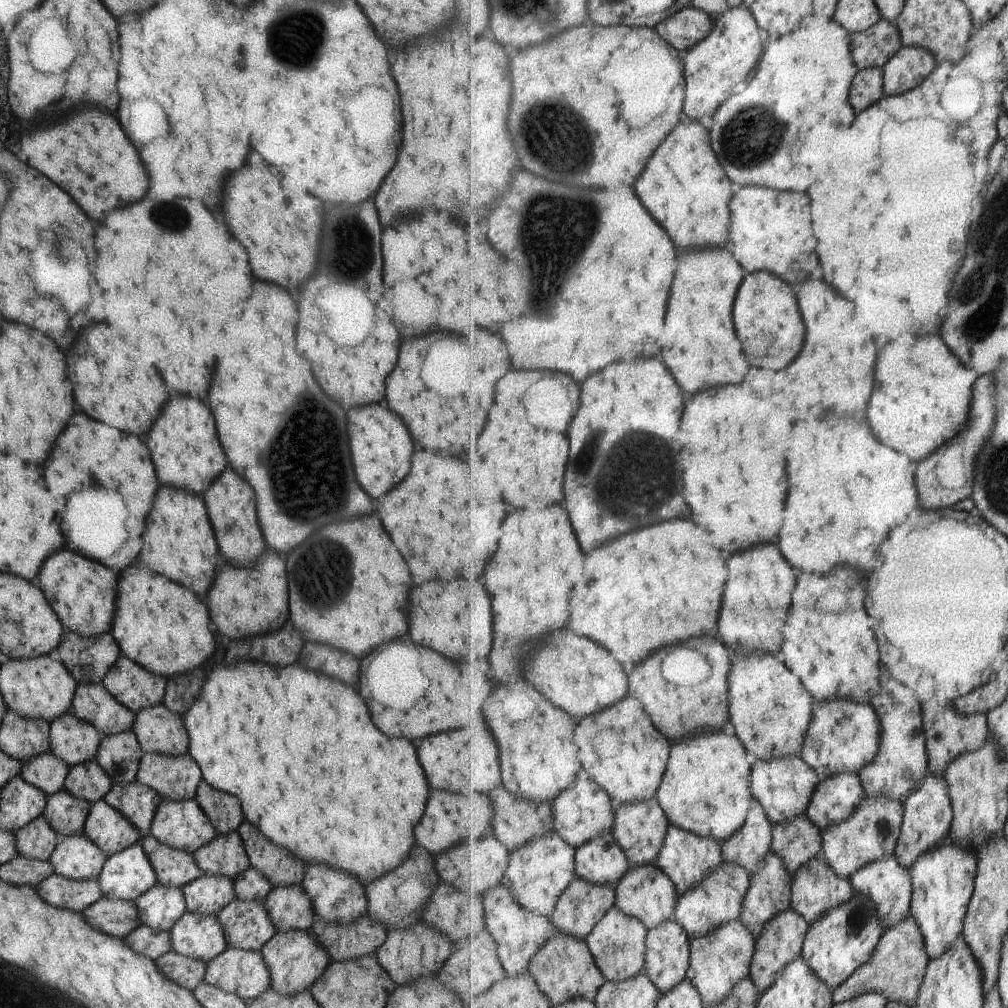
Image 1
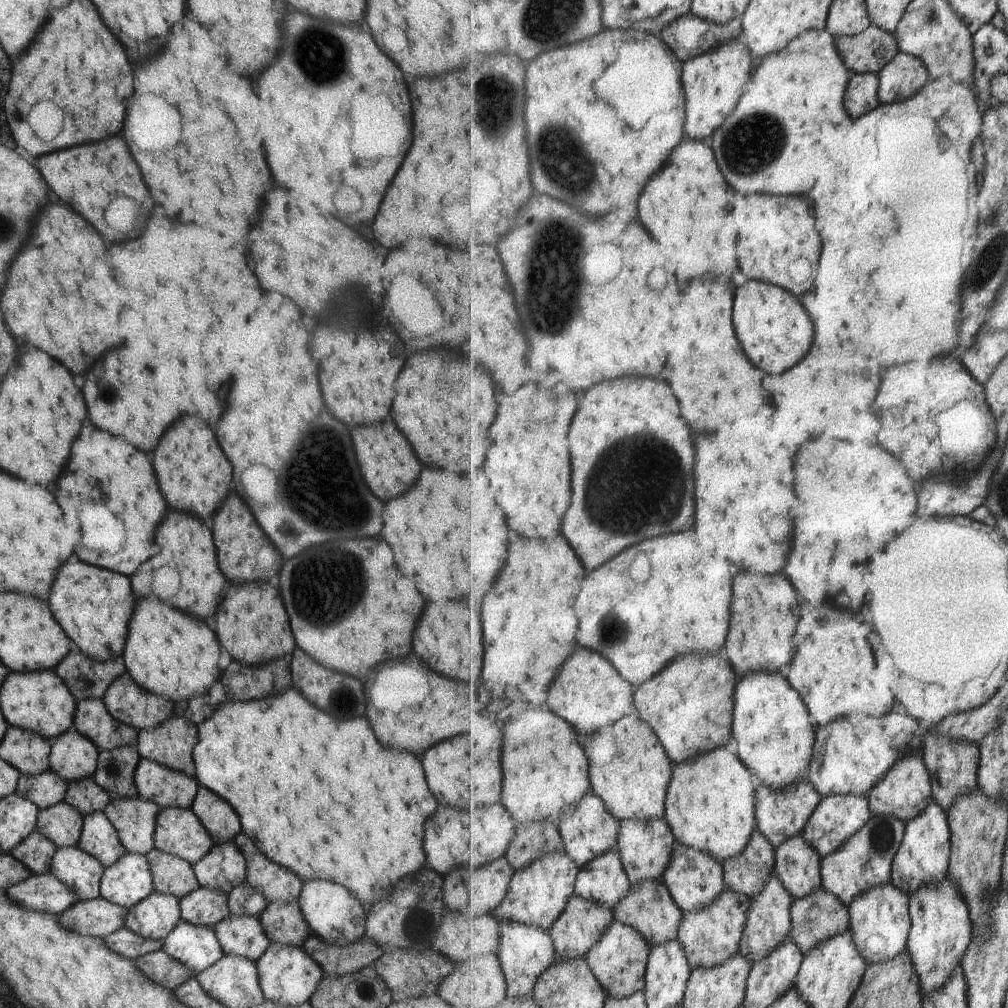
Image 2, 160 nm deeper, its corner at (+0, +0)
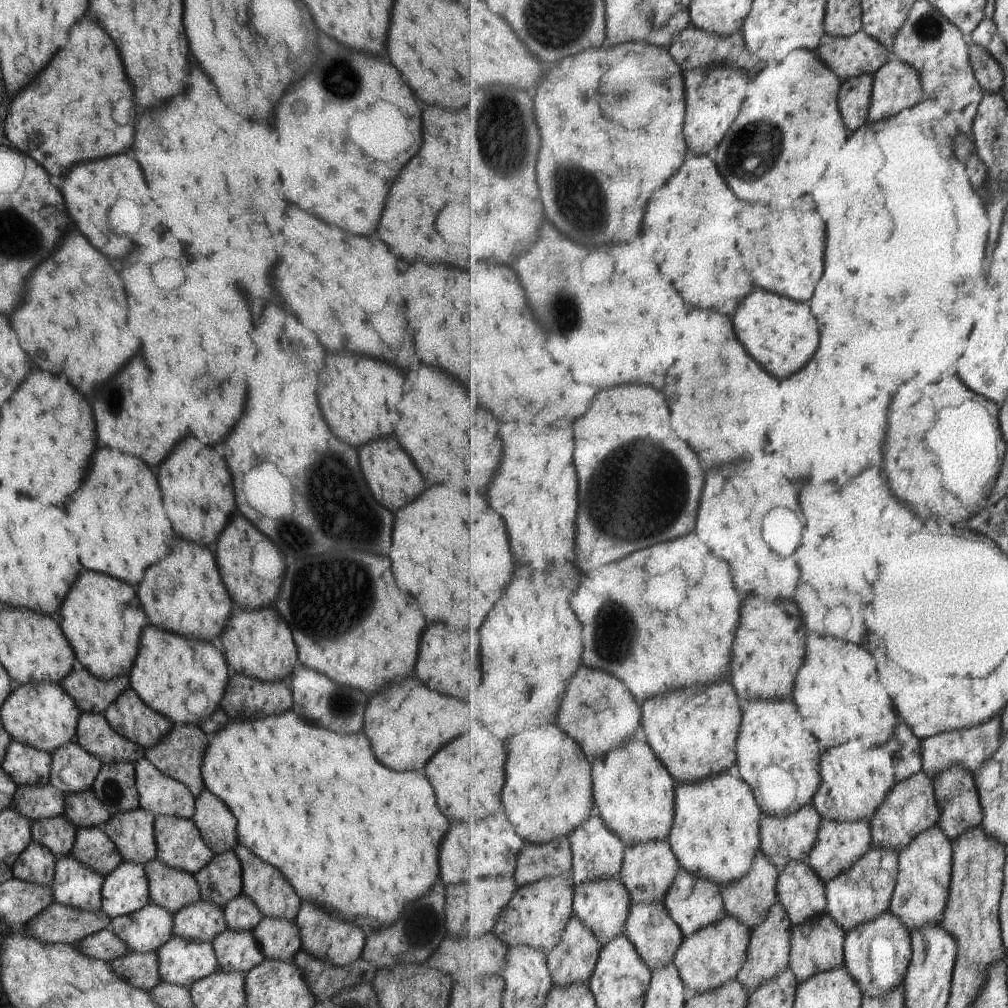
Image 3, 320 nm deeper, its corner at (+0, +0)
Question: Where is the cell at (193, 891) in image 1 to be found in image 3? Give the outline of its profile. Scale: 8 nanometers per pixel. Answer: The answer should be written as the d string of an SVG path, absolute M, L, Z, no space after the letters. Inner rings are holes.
M202 897L185 904L173 915L172 935L199 942L213 940L226 928L223 909Z

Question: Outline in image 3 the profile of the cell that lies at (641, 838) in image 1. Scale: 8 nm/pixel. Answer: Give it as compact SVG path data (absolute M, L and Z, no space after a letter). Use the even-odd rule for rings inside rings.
M651 840L651 842L627 844L621 878L625 888L631 894L632 904L642 904L643 902L664 904L665 896L669 893L669 888L673 886L679 870L680 863L671 844L665 840Z

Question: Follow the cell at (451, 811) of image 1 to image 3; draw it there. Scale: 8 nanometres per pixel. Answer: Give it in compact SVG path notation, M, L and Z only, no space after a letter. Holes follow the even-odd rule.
M489 816L486 820L459 820L451 822L439 846L439 878L445 884L481 880L501 874L515 875L517 856L525 840L516 832L509 816Z

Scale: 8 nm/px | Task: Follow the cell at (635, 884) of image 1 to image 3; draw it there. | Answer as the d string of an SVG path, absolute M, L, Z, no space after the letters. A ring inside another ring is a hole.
M659 902L632 904L625 930L627 938L633 942L633 946L637 948L643 962L649 966L651 971L674 962L673 958L675 958L677 952L681 949L681 944L685 941L681 926L673 920L673 916L669 914L669 910L664 904L659 904Z

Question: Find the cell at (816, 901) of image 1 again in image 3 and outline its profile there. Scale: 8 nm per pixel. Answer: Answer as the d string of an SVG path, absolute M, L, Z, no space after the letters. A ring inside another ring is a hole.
M827 912L820 916L813 916L803 924L792 926L792 951L790 966L799 980L799 985L807 982L811 976L845 964L844 946L847 930L843 930L837 920L831 918Z

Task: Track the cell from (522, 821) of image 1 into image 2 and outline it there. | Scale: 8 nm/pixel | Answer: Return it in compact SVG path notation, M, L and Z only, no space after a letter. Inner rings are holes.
M553 822L517 823L516 840L508 848L505 857L515 871L521 871L549 855L563 852L565 852L564 840Z

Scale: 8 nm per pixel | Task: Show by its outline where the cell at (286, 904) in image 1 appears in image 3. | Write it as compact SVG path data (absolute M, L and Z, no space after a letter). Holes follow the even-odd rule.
M262 916L251 934L266 958L275 958L277 961L292 960L293 955L301 948L299 928L295 920Z

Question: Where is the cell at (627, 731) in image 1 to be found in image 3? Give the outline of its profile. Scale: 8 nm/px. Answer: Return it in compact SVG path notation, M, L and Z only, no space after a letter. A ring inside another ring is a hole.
M633 738L593 764L593 794L601 818L626 844L668 841L676 818L675 778L645 738Z

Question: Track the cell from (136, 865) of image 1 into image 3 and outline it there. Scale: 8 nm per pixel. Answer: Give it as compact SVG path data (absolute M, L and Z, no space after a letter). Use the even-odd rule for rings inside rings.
M122 861L104 876L100 891L101 909L109 918L131 914L150 901L143 865Z

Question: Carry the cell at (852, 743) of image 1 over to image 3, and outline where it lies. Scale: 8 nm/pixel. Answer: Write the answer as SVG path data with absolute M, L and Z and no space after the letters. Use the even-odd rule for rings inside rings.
M908 724L897 727L896 734L887 745L869 746L863 741L853 740L844 745L829 749L820 759L821 786L813 798L813 804L822 818L831 820L843 820L843 822L855 822L863 818L873 819L873 814L881 808L887 794L903 780L920 774L923 770L923 758L921 758L922 740L913 732Z

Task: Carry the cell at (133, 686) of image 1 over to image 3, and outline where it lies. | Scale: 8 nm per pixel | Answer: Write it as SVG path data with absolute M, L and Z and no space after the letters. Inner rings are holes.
M129 686L102 714L117 734L142 746L143 749L153 746L174 724L173 720L146 706Z

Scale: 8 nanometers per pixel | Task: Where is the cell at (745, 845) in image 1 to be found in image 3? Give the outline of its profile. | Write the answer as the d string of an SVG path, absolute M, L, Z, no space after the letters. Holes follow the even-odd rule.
M757 850L757 857L753 860L751 872L745 878L741 878L741 880L737 880L733 884L725 884L722 887L727 913L731 914L735 920L743 922L752 931L757 926L761 926L765 916L769 914L771 906L778 900L777 884L779 876L779 866L773 864L773 860L769 860L769 856L763 854L763 850Z

